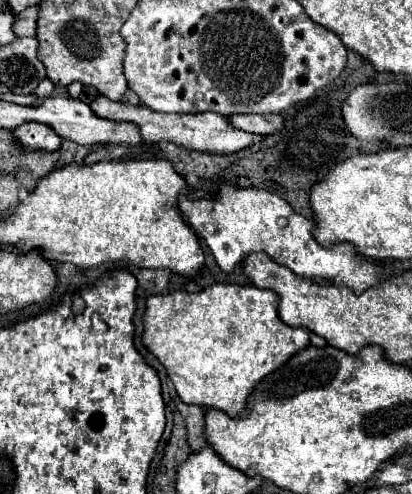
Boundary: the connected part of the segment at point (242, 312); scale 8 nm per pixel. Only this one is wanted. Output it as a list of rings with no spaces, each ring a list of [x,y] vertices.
[[[213,284],[197,294],[171,292],[165,296],[149,296],[147,314],[143,318],[143,342],[167,368],[167,374],[173,380],[175,390],[185,404],[215,408],[233,416],[245,416],[249,414],[249,392],[257,388],[257,382],[273,374],[273,370],[279,370],[281,364],[285,364],[291,358],[291,354],[297,354],[311,346],[311,332],[305,328],[285,326],[279,318],[277,306],[279,298],[275,292],[257,286],[237,284]]]

